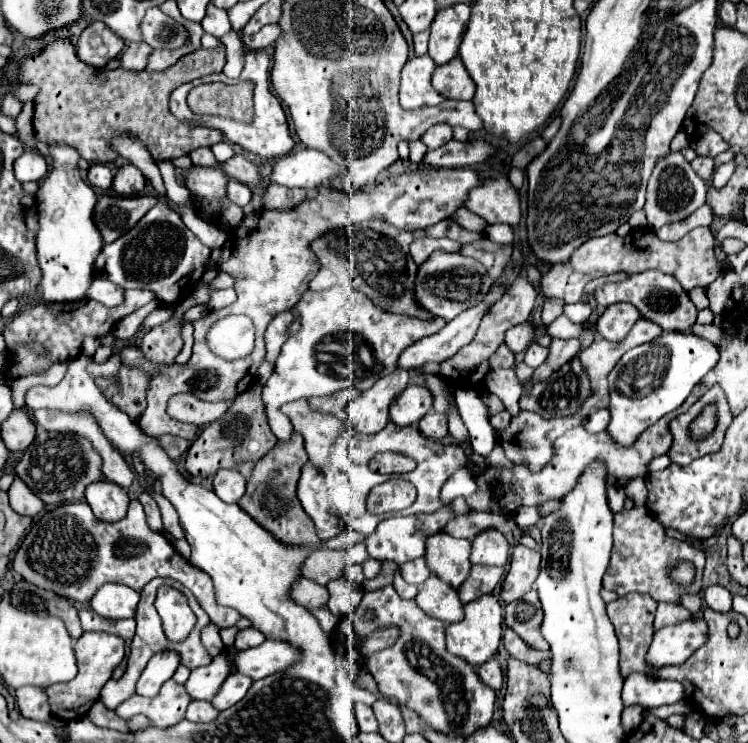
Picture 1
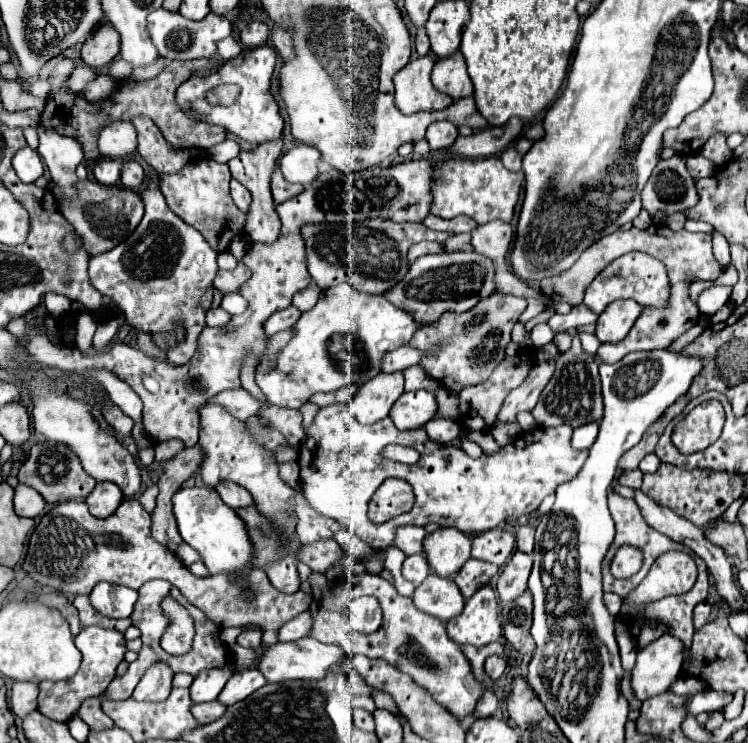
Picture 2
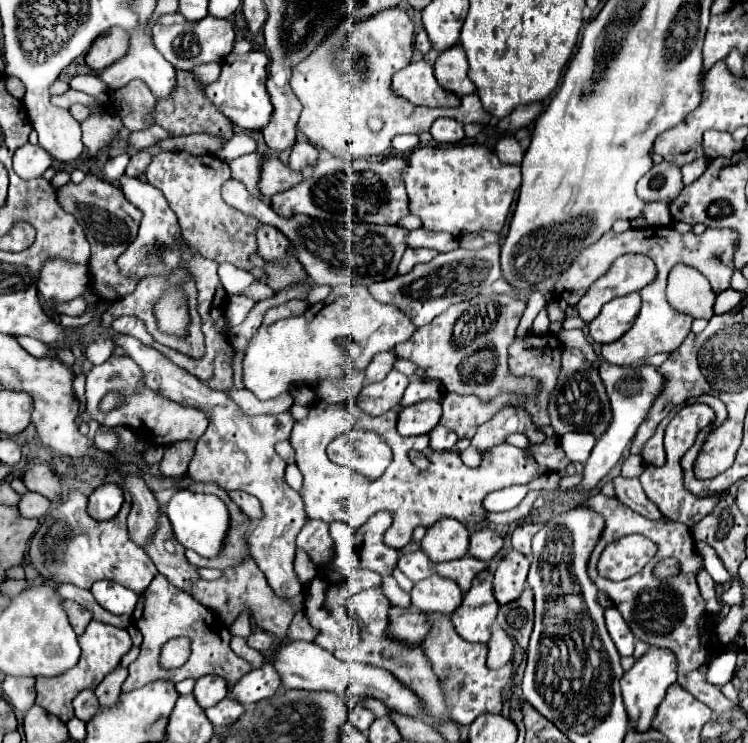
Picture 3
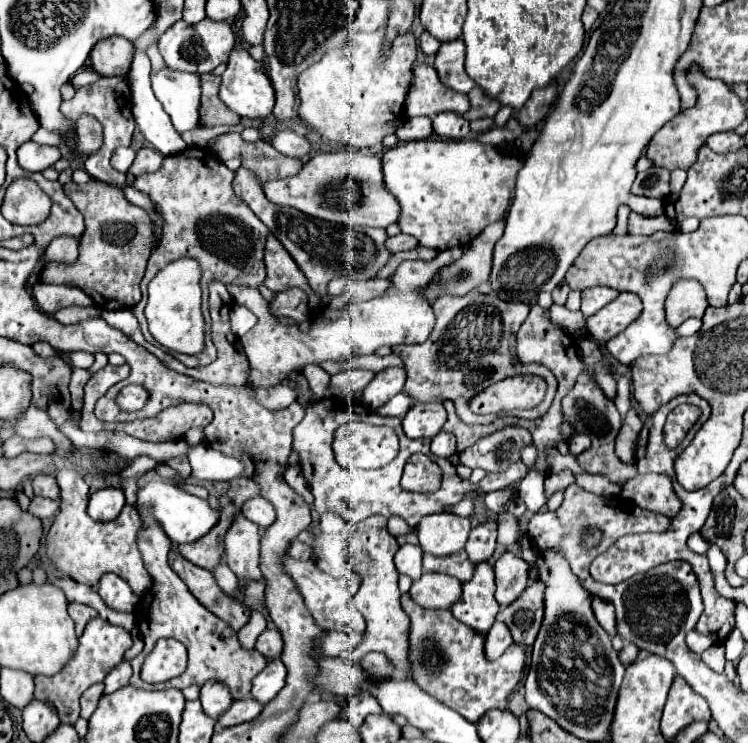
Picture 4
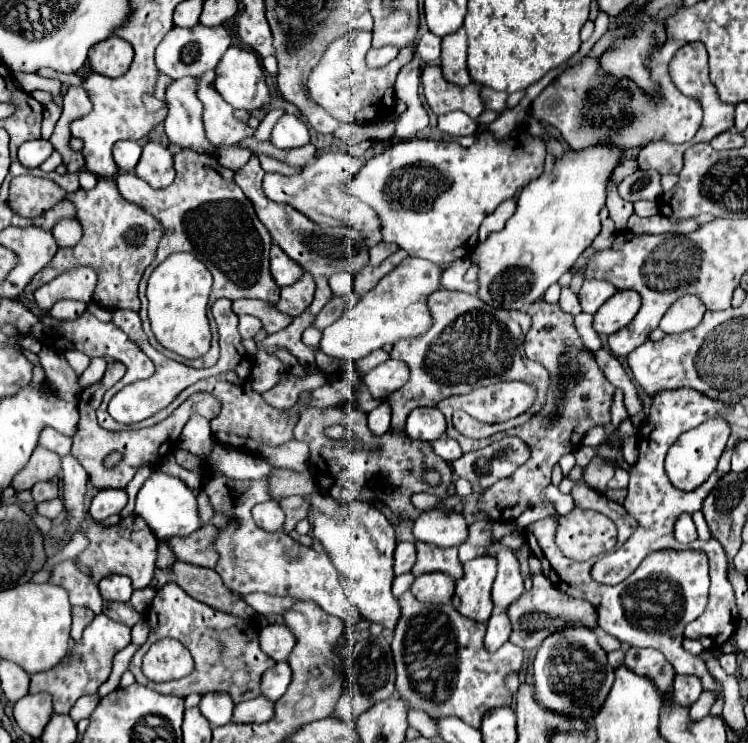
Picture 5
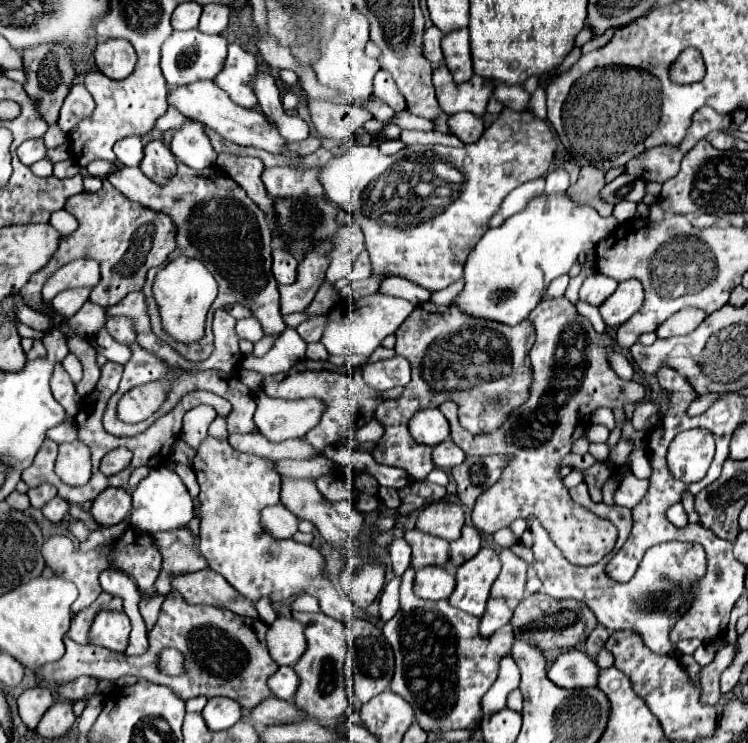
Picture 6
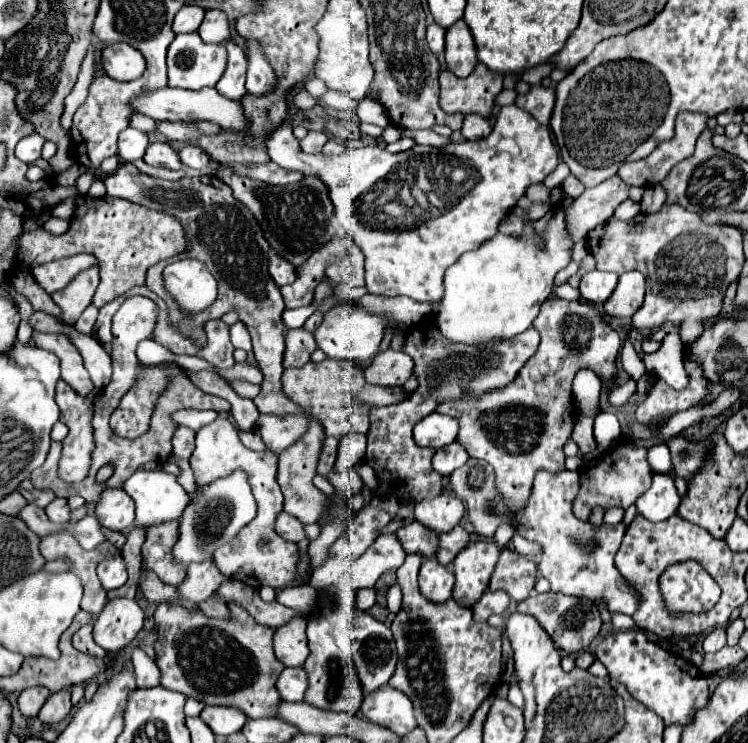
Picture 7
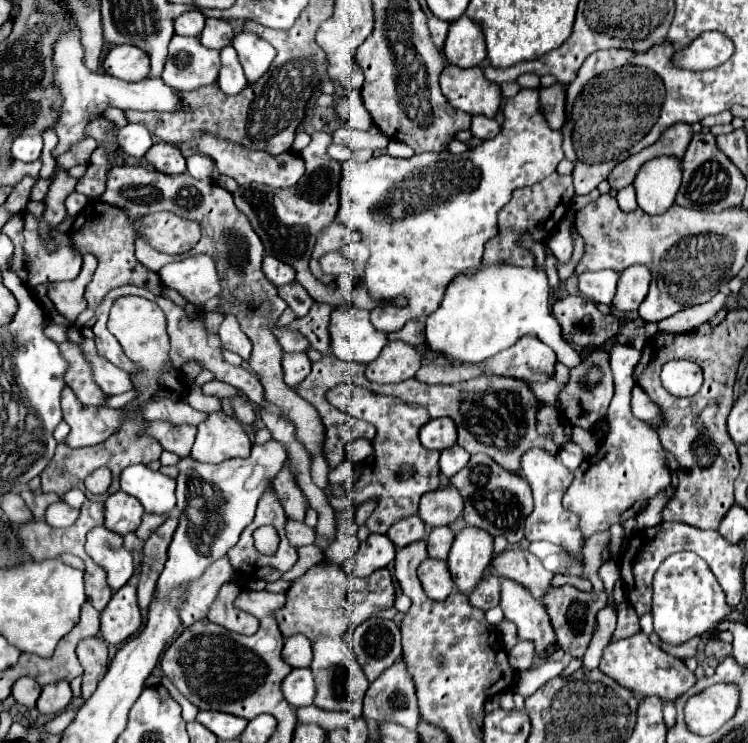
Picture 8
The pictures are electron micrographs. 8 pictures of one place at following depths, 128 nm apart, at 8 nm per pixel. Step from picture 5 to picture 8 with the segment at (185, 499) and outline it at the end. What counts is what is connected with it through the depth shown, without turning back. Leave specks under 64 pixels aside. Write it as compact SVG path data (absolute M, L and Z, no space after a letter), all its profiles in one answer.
M144 464L128 466L120 474L122 492L138 498L146 512L168 514L176 506L176 482Z

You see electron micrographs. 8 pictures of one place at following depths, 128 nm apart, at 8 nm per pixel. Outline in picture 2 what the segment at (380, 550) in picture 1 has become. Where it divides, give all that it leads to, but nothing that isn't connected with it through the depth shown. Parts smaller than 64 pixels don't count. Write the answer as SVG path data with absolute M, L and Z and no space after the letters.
M404 526L404 528L396 530L394 546L398 546L406 556L420 554L422 552L424 536L426 536L424 528L420 528L420 526Z

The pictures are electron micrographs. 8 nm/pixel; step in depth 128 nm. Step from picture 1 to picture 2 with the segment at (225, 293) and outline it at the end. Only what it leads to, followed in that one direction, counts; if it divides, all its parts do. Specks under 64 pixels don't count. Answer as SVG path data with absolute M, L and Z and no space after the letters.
M226 294L224 298L222 298L222 304L220 304L226 312L230 312L230 314L242 314L248 306L246 306L246 302L244 302L244 296L240 296L240 294Z

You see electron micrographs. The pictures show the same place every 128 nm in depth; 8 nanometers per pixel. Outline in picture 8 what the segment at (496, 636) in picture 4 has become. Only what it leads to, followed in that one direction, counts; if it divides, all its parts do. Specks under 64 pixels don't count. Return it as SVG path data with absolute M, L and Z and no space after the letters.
M484 574L484 578L480 580L480 586L476 586L476 590L472 590L468 600L472 606L476 606L480 610L488 610L488 608L498 606L498 602L500 602L500 578L492 576L492 574Z

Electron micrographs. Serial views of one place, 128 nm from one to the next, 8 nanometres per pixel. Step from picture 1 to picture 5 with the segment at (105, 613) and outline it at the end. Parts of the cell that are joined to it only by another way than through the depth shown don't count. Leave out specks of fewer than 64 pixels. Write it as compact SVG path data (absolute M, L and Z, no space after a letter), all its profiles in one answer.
M106 576L98 582L98 588L100 588L100 594L104 600L108 602L128 602L134 588L132 588L132 580L128 580L126 576Z

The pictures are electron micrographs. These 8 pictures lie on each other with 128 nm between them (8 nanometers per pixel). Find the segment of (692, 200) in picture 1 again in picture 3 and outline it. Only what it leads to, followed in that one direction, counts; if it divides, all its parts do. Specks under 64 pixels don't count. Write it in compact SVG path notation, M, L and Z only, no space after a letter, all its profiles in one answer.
M660 162L652 166L652 170L644 174L636 186L638 196L644 202L672 202L682 188L684 184L680 168L670 162Z

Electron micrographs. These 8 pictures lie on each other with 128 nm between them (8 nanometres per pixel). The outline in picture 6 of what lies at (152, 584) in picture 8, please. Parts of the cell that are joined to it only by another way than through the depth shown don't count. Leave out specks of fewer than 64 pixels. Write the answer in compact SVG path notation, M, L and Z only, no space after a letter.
M188 528L154 534L154 542L162 556L162 570L156 580L158 594L172 592L172 578L180 574L192 574L208 566L194 548L194 536Z

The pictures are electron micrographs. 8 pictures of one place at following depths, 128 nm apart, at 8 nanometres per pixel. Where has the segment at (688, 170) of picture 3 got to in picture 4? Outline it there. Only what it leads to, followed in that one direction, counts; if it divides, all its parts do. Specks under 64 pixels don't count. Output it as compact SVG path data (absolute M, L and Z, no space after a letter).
M674 170L670 174L670 188L674 190L674 194L678 194L682 190L684 182L686 182L686 170Z

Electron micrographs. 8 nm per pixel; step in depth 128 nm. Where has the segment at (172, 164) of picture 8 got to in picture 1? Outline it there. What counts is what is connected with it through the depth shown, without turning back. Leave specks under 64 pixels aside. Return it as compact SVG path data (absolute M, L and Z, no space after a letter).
M126 164L126 166L120 166L116 176L114 176L114 192L120 194L120 196L132 196L132 194L138 194L144 190L144 184L146 184L146 178L144 174L132 166L132 164Z

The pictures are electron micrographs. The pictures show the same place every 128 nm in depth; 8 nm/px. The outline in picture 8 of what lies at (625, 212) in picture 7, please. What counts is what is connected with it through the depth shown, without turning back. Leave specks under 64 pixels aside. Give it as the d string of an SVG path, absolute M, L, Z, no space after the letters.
M632 186L622 188L622 190L618 192L616 200L618 200L618 204L620 204L620 208L622 208L624 212L632 212L632 210L638 208L638 204L636 204L636 196L634 196L634 188L632 188Z

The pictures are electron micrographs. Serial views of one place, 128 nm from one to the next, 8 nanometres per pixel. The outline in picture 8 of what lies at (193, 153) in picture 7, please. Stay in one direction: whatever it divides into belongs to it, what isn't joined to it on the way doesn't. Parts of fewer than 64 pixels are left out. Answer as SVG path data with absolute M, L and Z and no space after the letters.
M192 154L186 158L188 160L188 174L198 178L198 180L206 180L212 178L212 170L214 170L214 162L212 158L204 156L204 154Z

